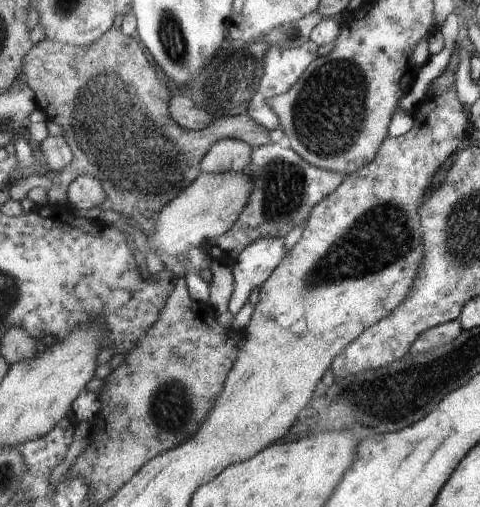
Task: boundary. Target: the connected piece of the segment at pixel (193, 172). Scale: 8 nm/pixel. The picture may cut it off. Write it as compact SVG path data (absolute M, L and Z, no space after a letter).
M112 26L100 40L87 46L75 46L46 37L37 42L25 57L24 76L26 83L36 90L39 109L48 120L60 125L67 144L72 148L74 159L59 172L48 171L44 177L52 182L49 197L51 203L61 203L66 199L69 185L78 176L86 174L98 178L105 187L108 201L106 205L114 208L120 215L136 220L148 236L158 229L158 218L166 205L184 193L197 174L201 163L215 143L236 138L252 147L272 144L270 130L256 121L249 113L239 116L226 116L212 122L203 130L187 130L174 121L170 111L162 111L162 105L170 105L170 89L160 83L158 71L146 57L140 43L123 31Z

